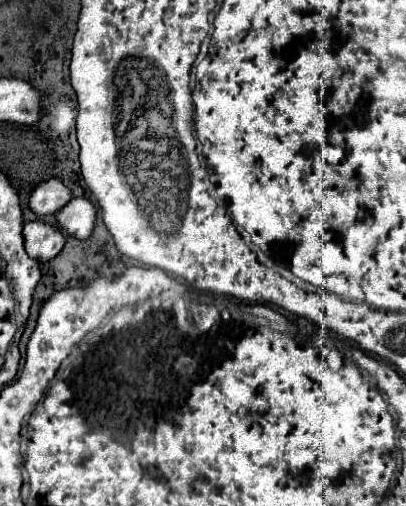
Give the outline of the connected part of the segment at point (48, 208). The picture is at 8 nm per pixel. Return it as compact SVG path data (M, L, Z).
M49 179L39 183L31 191L27 205L35 215L45 217L57 213L57 209L61 209L61 205L65 205L69 199L71 199L71 191L59 179Z

